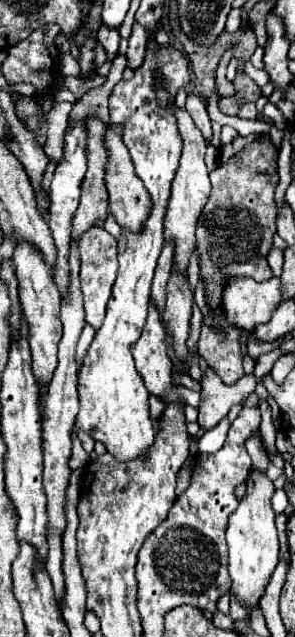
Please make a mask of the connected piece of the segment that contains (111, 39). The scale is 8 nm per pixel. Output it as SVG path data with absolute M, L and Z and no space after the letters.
M100 27L98 29L98 43L104 47L108 59L112 61L118 55L118 45L120 45L120 33L116 29Z

